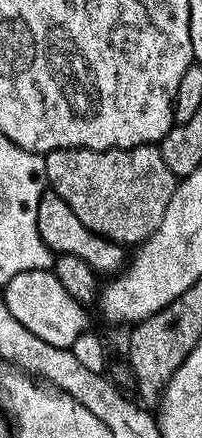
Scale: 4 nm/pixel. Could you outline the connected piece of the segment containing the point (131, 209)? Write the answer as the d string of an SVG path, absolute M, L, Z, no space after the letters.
M139 144L136 148L59 148L44 156L47 187L74 210L78 222L94 234L121 246L139 246L162 226L166 206L174 198L178 177L162 162L159 147Z

